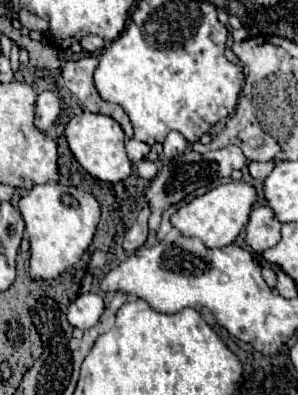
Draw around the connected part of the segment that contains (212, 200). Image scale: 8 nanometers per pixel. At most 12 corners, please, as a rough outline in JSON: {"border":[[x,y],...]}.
{"border":[[217,185],[179,207],[171,225],[205,247],[231,245],[255,187]]}

